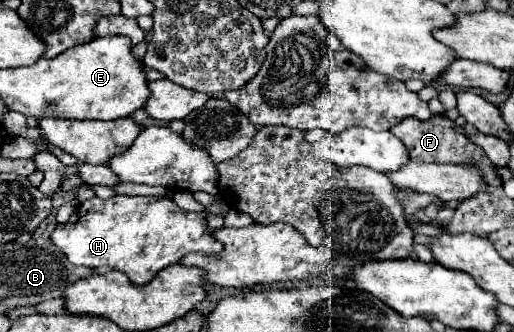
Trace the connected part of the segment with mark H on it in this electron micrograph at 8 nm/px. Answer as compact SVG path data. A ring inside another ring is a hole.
M113 195L109 199L93 197L83 201L67 223L59 223L51 235L51 241L67 255L73 265L85 267L111 267L127 273L127 277L135 285L149 283L161 269L179 263L189 253L205 253L219 255L223 245L209 233L207 215L205 213L189 213L177 207L169 197L141 197L141 195Z

